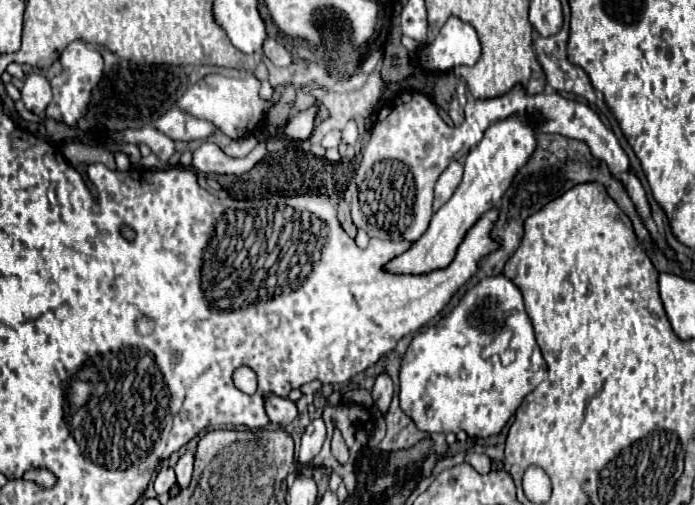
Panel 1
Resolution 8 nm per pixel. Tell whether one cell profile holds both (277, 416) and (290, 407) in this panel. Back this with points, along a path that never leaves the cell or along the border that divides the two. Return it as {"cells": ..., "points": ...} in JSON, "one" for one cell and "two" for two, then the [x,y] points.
{"cells":"one","points":[[283,409]]}

